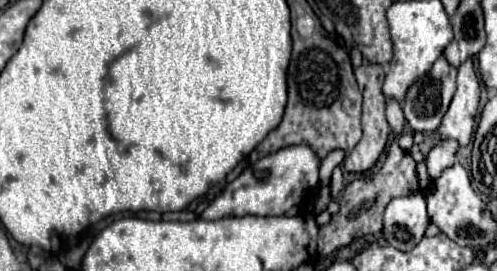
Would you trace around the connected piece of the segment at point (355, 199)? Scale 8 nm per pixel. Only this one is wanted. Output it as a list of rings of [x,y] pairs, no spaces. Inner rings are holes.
[[[392,141],[392,145],[388,147],[388,155],[386,161],[382,165],[382,169],[370,177],[360,177],[356,181],[352,181],[346,189],[344,195],[340,199],[340,217],[338,213],[332,215],[330,223],[320,227],[320,235],[318,235],[318,253],[320,255],[330,255],[332,251],[336,251],[338,247],[348,245],[352,239],[368,235],[368,233],[380,233],[382,231],[382,215],[386,205],[394,199],[394,197],[404,197],[404,195],[412,195],[416,193],[418,187],[418,173],[416,173],[416,163],[410,157],[408,151],[400,149],[396,141]],[[322,237],[324,237],[324,251],[322,251]]]

